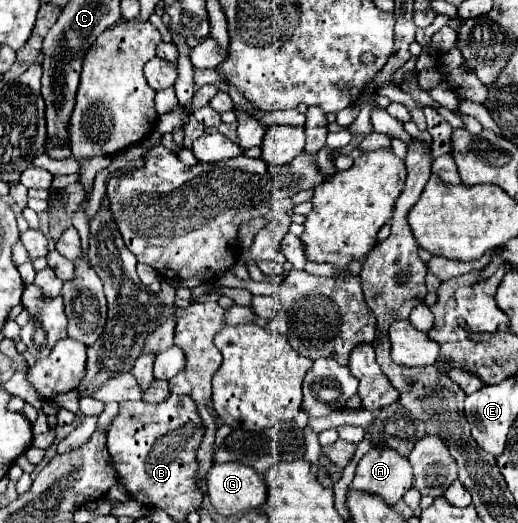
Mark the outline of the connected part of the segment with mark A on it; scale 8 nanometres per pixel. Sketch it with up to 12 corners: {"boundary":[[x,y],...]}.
{"boundary":[[390,447],[358,461],[350,489],[394,505],[412,487],[412,467]]}

